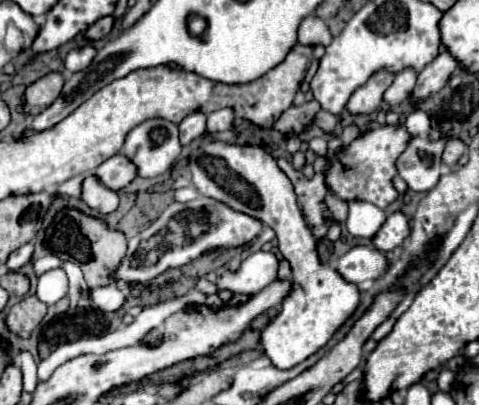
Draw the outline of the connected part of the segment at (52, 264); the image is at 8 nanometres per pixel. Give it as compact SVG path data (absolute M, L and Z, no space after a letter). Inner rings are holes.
M46 255L46 257L38 259L38 261L34 261L34 271L36 271L38 277L40 277L42 273L50 271L50 269L56 269L56 267L62 267L62 261L60 261L58 257L54 257L54 255Z

